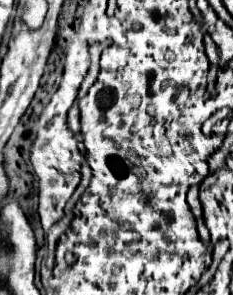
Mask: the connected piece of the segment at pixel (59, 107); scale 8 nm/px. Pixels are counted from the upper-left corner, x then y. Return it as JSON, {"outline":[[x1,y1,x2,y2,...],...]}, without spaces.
{"outline":[[62,78,60,86,62,86,62,90,56,90,50,104,40,114,38,136,34,140,32,156,30,156,34,174,38,176,38,182,40,182,38,214,40,214,41,226,46,234,54,224,58,224,64,218,64,206,72,198,74,190,80,184,80,176,82,176,80,168,87,158,86,154,84,155,78,150,78,146,76,146,78,140,66,124,66,112,74,102,74,82,66,82,66,78]]}

